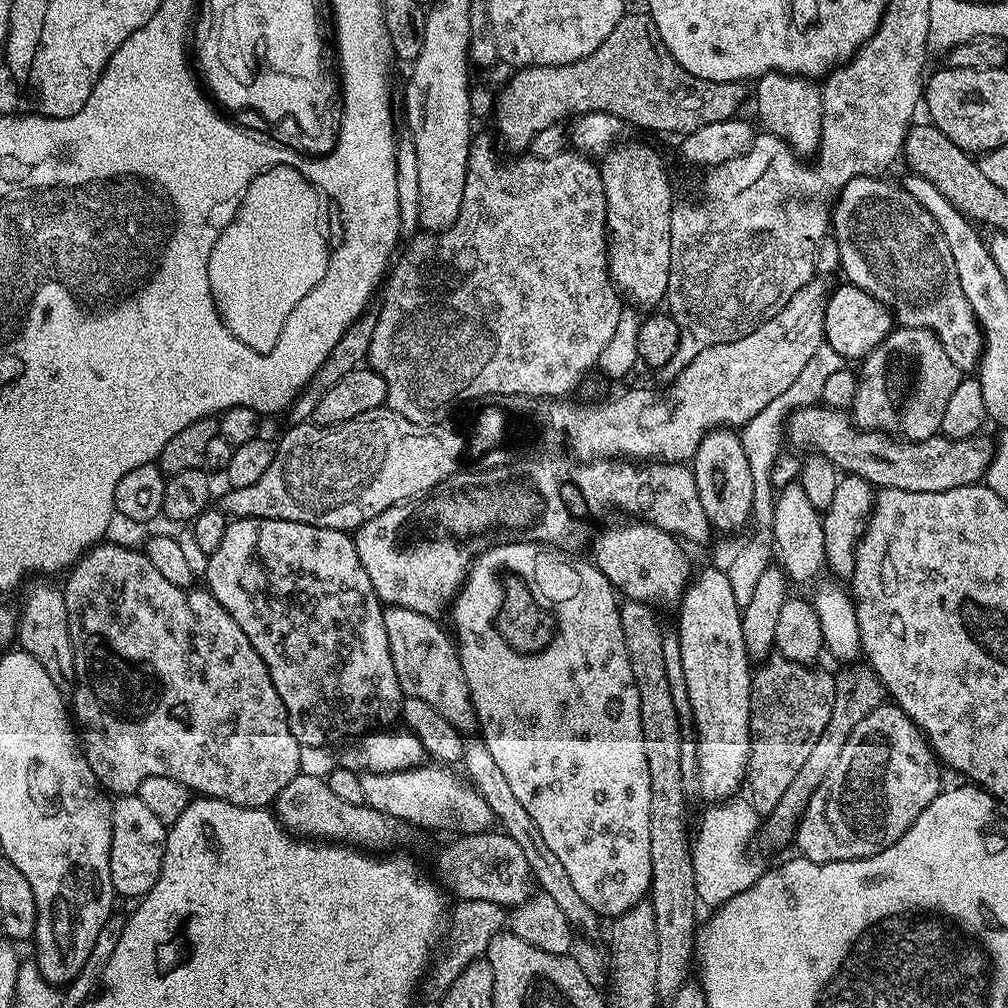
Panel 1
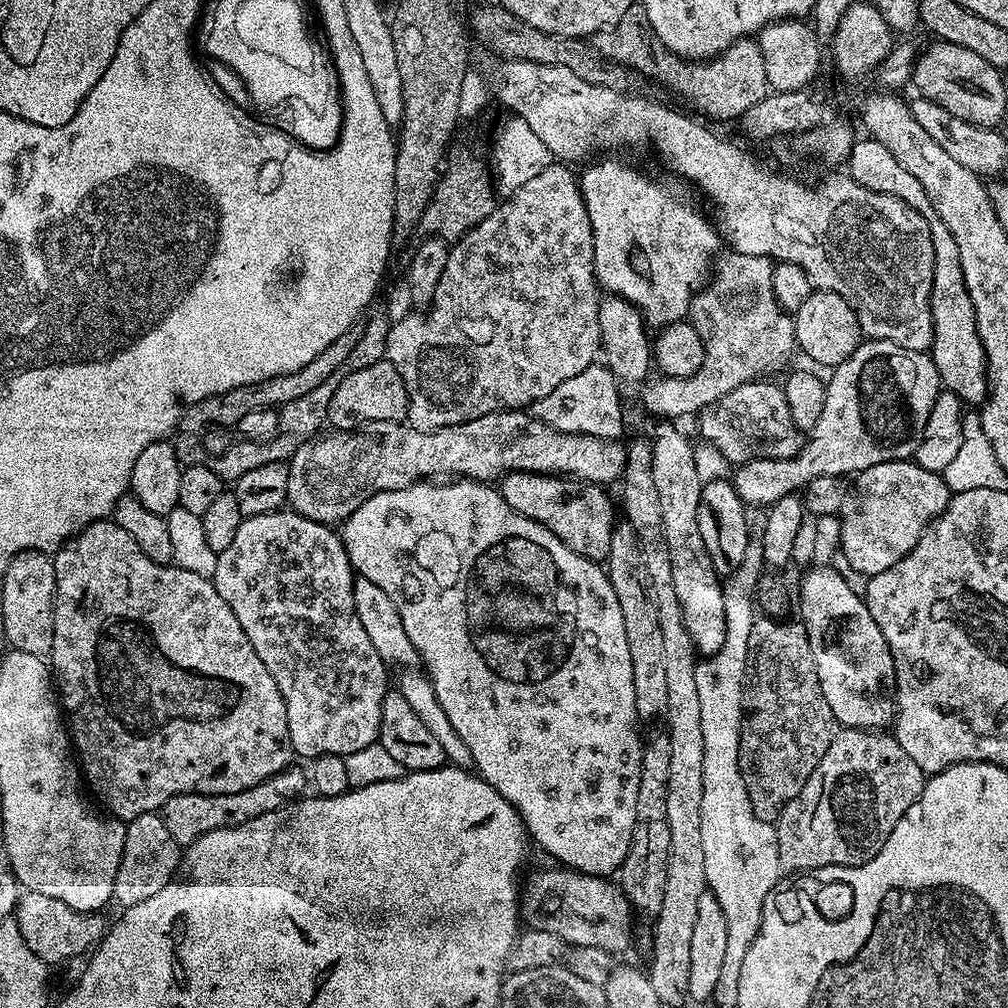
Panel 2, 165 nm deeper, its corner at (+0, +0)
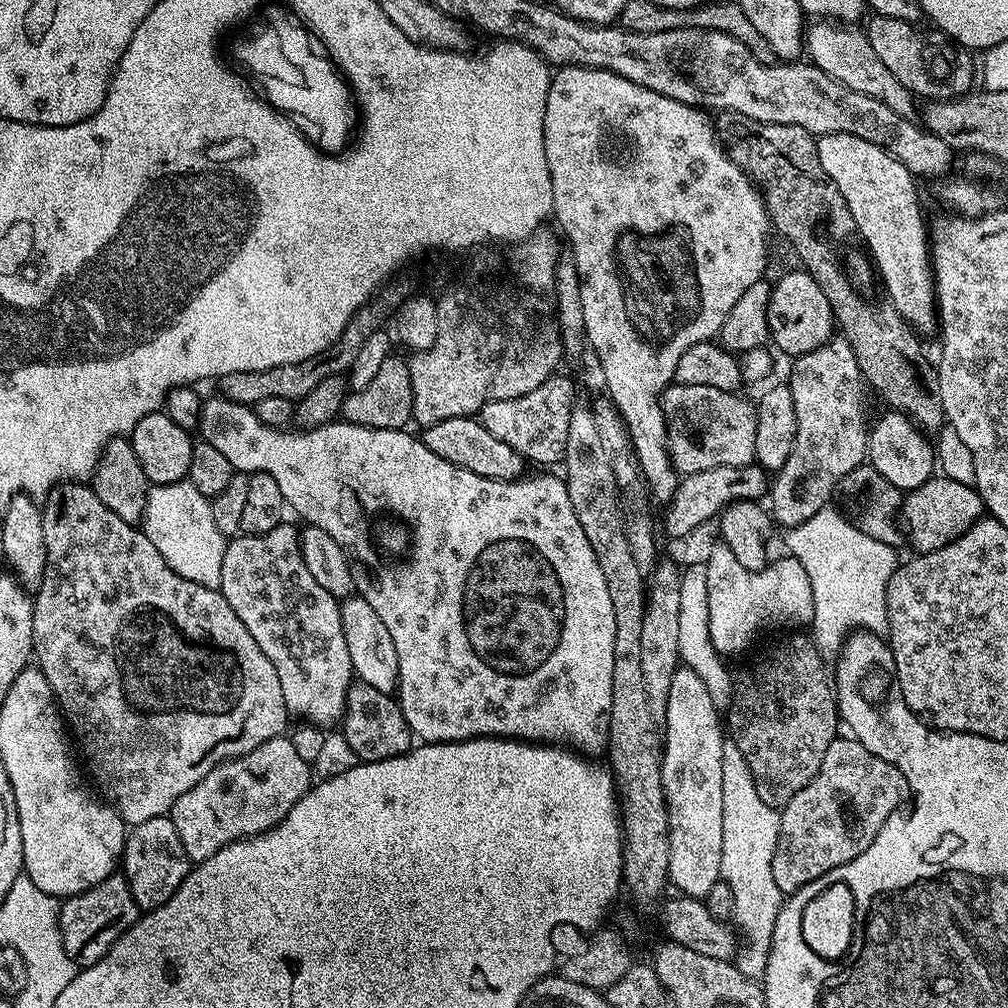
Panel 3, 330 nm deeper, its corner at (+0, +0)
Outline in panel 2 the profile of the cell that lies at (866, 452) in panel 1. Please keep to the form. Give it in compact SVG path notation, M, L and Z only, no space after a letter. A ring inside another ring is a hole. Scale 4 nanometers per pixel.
M757 378L738 386L699 413L701 438L713 444L726 459L733 460L733 465L739 466L748 460L790 458L799 454L804 445L805 437L790 414L783 387L766 381Z

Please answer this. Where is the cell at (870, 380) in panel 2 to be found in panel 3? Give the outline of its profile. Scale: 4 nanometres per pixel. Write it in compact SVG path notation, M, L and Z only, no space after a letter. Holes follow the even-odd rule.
M750 463L745 468L734 466L714 466L714 470L698 470L694 474L684 476L677 485L675 494L667 503L664 516L664 530L672 538L688 536L699 524L717 517L728 504L735 500L759 501L760 495L770 488L770 476L763 468Z

